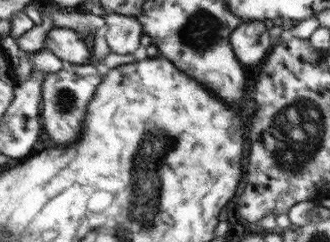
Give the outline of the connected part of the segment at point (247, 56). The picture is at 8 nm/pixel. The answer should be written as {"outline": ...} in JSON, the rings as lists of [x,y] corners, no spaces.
{"outline":[[[259,20],[243,23],[234,31],[235,35],[231,37],[235,37],[235,43],[231,43],[231,45],[235,47],[234,52],[239,57],[239,61],[245,65],[259,63],[275,43],[264,22]]]}

